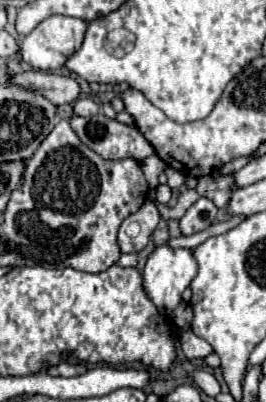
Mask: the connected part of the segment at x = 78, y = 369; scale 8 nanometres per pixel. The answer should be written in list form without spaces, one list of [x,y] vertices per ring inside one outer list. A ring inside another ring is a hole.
[[[64,360],[59,366],[47,368],[46,372],[51,376],[73,377],[84,374],[87,368],[84,364],[77,363],[71,364],[69,361]]]

